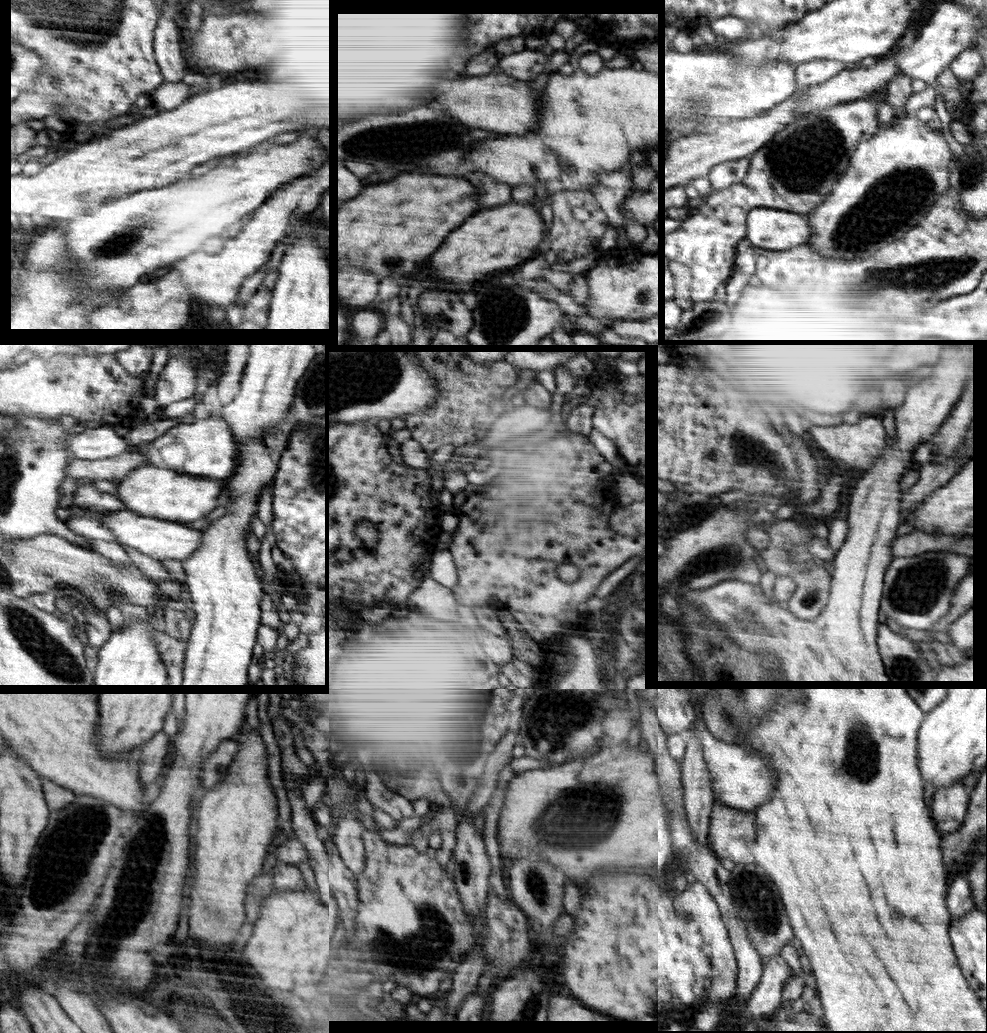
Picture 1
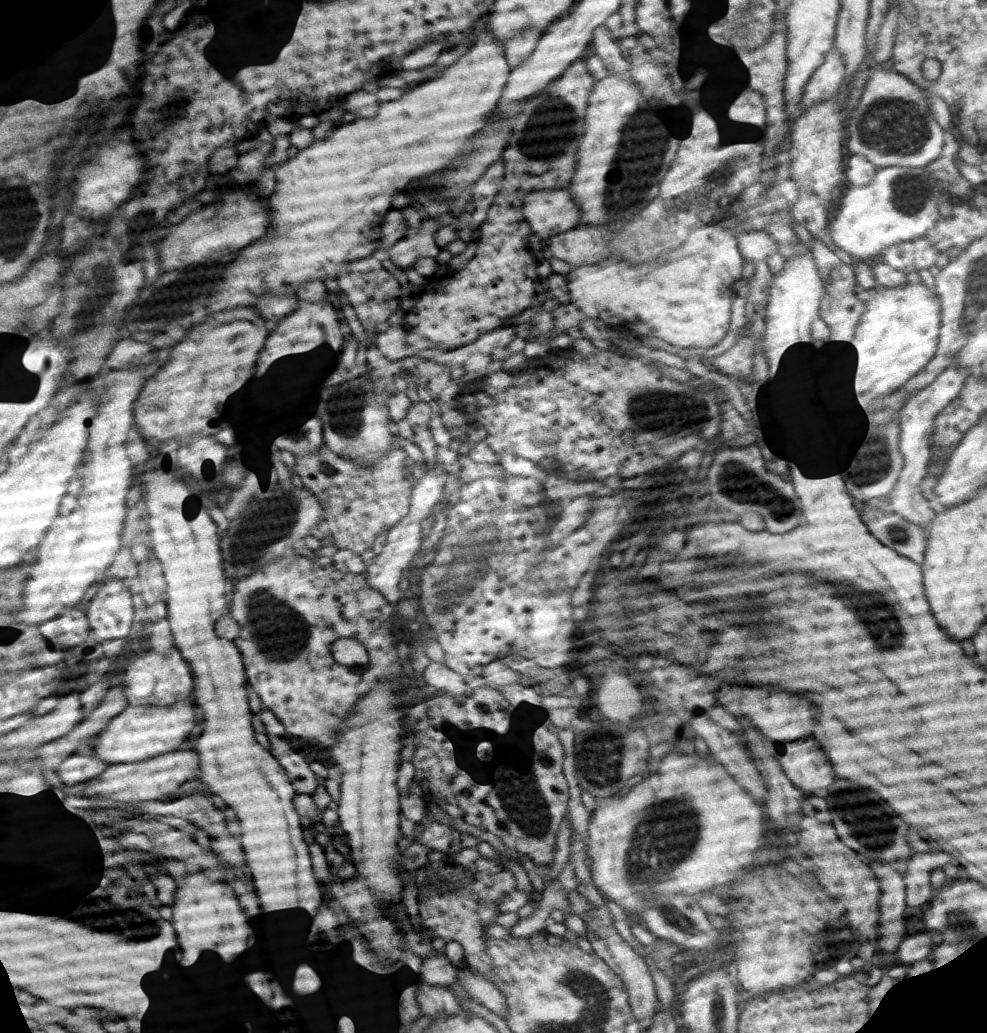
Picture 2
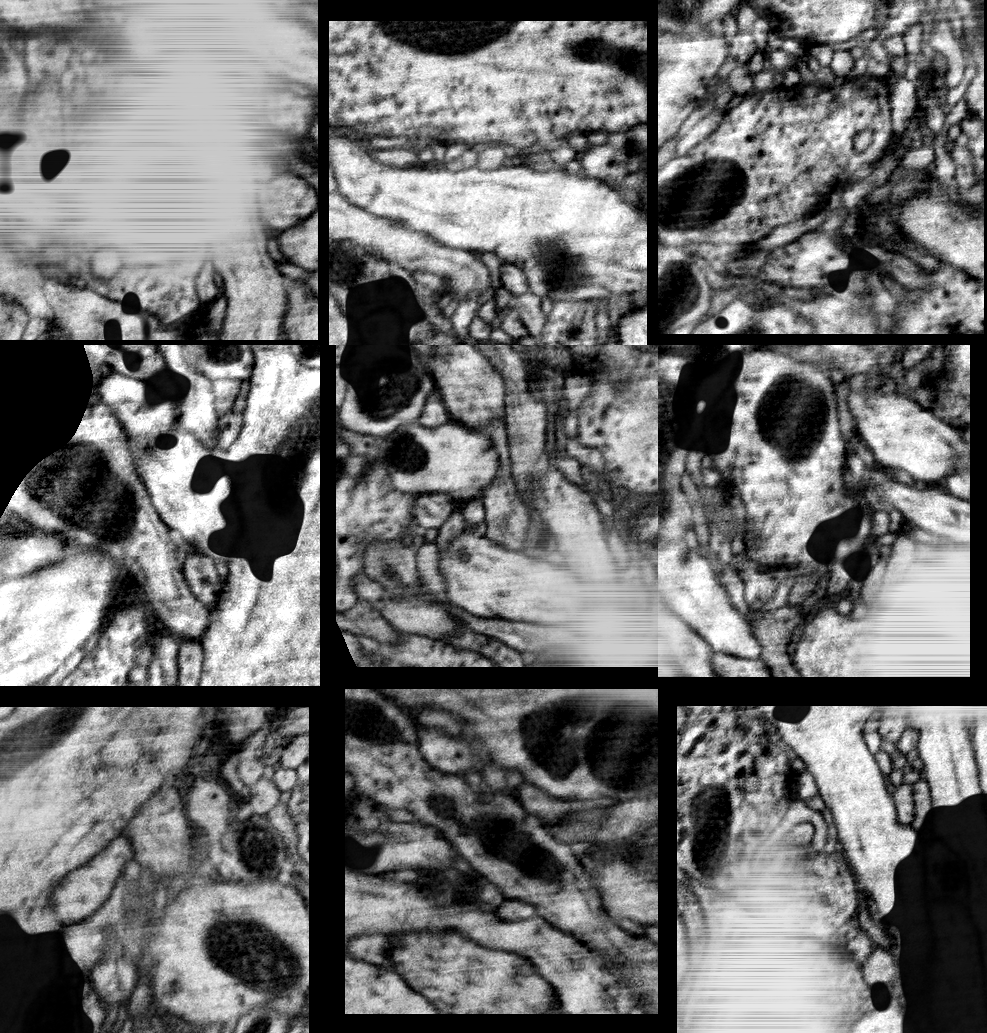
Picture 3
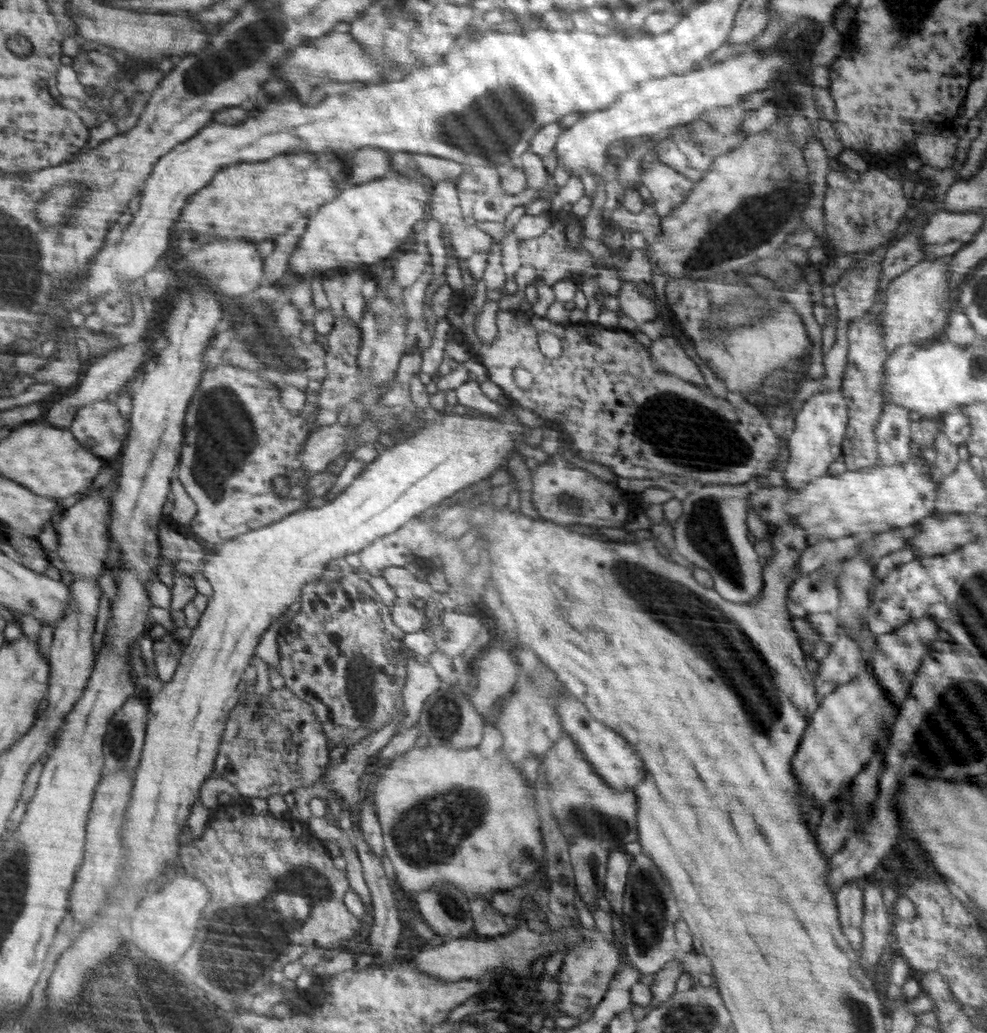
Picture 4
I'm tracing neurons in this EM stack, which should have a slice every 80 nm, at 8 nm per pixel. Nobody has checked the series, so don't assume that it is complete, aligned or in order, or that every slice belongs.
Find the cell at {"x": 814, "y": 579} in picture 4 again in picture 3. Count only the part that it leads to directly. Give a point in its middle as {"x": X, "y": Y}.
{"x": 219, "y": 351}

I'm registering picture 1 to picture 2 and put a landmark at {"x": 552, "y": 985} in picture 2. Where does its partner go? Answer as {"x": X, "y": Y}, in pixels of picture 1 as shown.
{"x": 401, "y": 901}

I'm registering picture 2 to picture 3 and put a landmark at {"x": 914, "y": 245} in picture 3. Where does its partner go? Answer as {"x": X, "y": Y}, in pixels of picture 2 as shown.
{"x": 506, "y": 554}

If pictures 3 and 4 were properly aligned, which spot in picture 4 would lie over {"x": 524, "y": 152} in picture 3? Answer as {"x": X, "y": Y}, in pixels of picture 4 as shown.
{"x": 529, "y": 14}

